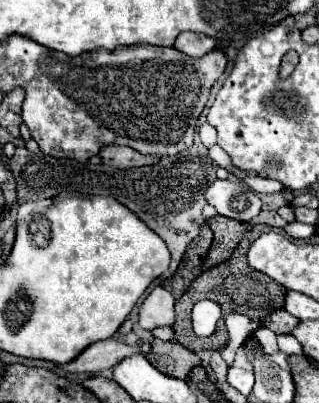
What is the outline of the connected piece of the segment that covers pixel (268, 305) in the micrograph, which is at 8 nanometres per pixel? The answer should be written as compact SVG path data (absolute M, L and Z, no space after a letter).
M254 225L252 231L248 231L248 233L244 235L244 239L238 243L234 255L232 255L228 261L224 261L224 263L220 263L220 265L216 265L216 267L204 271L200 277L196 277L196 279L192 281L192 285L188 287L188 291L176 301L176 321L174 321L172 329L174 329L174 335L176 335L176 341L178 341L178 343L182 343L186 349L190 349L190 351L194 351L194 353L198 353L198 351L202 351L202 349L222 349L222 347L226 345L226 341L228 341L228 331L226 331L224 319L218 321L216 331L214 331L210 337L204 337L204 339L202 339L202 337L196 337L196 333L192 331L190 313L192 313L194 303L198 303L200 299L210 299L210 301L218 303L220 309L222 309L222 315L228 315L228 313L244 313L244 315L248 315L250 319L258 319L258 321L266 319L266 315L268 315L270 311L284 307L284 293L286 293L286 289L284 289L280 283L276 283L274 279L266 277L264 273L254 271L254 269L246 263L246 253L248 253L252 241L258 239L264 231L270 231L270 229L272 229L272 227L268 227L268 225Z

